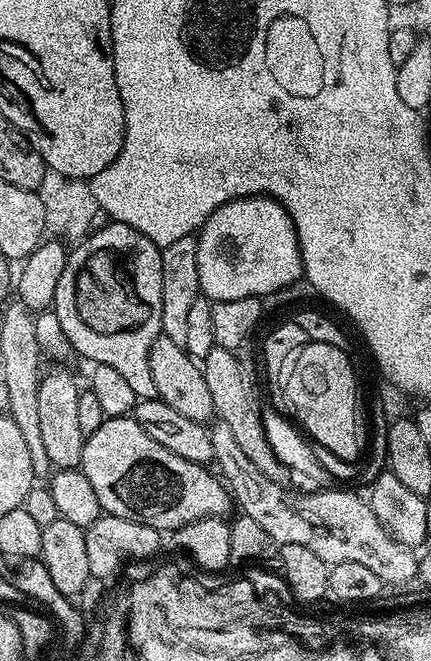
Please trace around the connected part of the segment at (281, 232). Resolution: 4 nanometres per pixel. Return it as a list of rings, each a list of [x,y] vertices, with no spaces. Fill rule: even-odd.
[[[243,196],[222,205],[201,226],[196,236],[198,246],[198,282],[209,300],[237,300],[247,296],[267,298],[271,292],[288,288],[301,279],[304,263],[300,257],[300,243],[296,227],[288,211],[270,196]]]

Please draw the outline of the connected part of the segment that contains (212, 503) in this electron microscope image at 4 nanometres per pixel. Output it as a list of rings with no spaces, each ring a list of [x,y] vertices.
[[[131,415],[105,418],[98,430],[87,433],[84,449],[80,451],[79,467],[90,478],[94,494],[98,494],[101,509],[107,515],[142,522],[161,530],[181,528],[207,516],[223,517],[230,505],[230,492],[219,475],[208,473],[203,464],[195,464],[162,446]]]

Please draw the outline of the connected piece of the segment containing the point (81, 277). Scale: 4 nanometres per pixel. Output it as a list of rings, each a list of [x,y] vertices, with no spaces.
[[[115,222],[105,223],[105,228],[97,227],[87,238],[81,239],[76,249],[67,253],[65,269],[62,270],[62,276],[58,280],[56,297],[54,301],[54,311],[61,323],[63,339],[68,344],[72,343],[72,348],[80,356],[92,360],[96,364],[105,364],[111,366],[113,370],[118,370],[118,374],[122,374],[122,378],[126,378],[127,384],[134,389],[134,394],[142,400],[157,399],[156,387],[154,386],[154,378],[150,378],[150,358],[148,352],[152,349],[152,343],[157,336],[161,335],[160,327],[162,326],[162,258],[160,257],[161,248],[154,242],[150,242],[150,238],[143,236],[138,230],[134,230],[125,224]]]

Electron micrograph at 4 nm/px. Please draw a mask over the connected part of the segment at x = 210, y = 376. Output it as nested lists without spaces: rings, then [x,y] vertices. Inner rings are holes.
[[[217,346],[202,358],[213,413],[219,420],[226,422],[226,426],[230,426],[230,431],[234,434],[234,442],[238,442],[238,447],[246,453],[246,458],[250,458],[250,462],[254,462],[254,466],[258,466],[258,470],[262,470],[266,478],[287,485],[290,471],[275,457],[274,450],[267,441],[266,430],[263,429],[262,404],[256,401],[256,388],[252,385],[243,362],[236,356],[239,355],[233,349]]]

